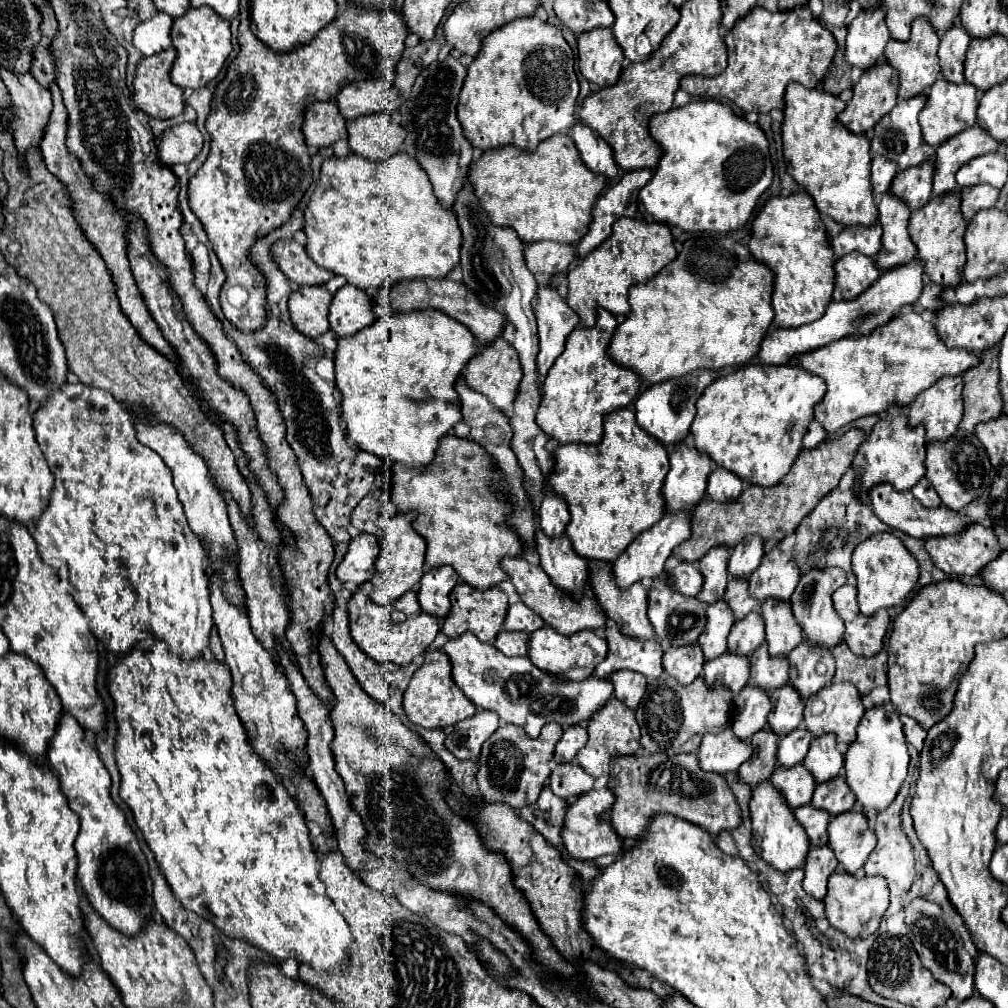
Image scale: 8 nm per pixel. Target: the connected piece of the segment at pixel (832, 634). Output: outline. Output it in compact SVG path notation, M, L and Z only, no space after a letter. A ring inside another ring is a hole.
M836 567L830 569L812 569L810 573L800 577L800 583L790 599L792 603L792 613L796 617L796 621L802 627L804 639L812 649L828 649L832 651L836 645L840 645L844 641L844 623L842 619L838 619L834 605L832 605L832 593L842 587L846 583L848 573Z

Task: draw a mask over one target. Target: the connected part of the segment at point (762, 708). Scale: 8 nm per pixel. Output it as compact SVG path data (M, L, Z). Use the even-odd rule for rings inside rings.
M746 685L734 699L734 721L732 731L738 739L750 739L756 731L766 727L766 717L770 713L770 697L766 691Z

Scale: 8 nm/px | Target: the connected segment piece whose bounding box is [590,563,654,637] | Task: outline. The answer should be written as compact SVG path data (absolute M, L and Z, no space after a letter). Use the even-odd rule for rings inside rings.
M598 563L598 569L590 571L590 585L606 615L618 623L622 633L630 637L654 637L650 619L646 617L648 593L640 583L634 583L628 591L616 587L610 577L610 563Z

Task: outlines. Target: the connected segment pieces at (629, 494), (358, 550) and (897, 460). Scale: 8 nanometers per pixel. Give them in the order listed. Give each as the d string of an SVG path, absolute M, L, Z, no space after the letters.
M628 407L616 409L614 413L606 415L604 437L598 445L582 445L582 443L558 445L554 451L554 469L548 475L546 489L562 497L568 505L572 519L566 525L566 535L570 537L574 551L584 559L616 561L642 531L650 529L662 519L664 499L660 489L668 469L670 465L666 449L638 427L634 411Z
M368 533L356 535L348 545L348 553L344 555L342 563L336 569L336 577L342 583L352 581L356 585L370 581L374 575L374 563L378 553L380 549L374 535L368 535Z
M890 405L884 419L880 419L868 437L868 443L858 447L852 467L856 467L858 475L856 481L862 485L864 491L870 491L878 483L892 483L898 491L912 489L924 475L924 427L910 427L908 425L908 407L904 405Z

